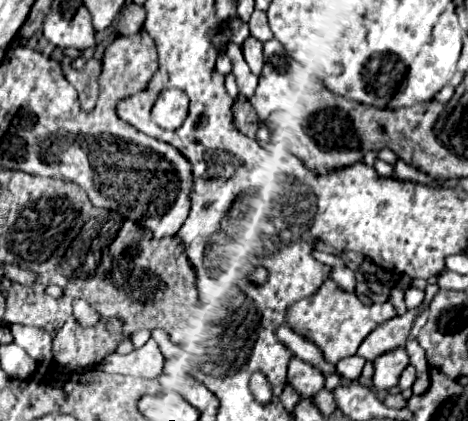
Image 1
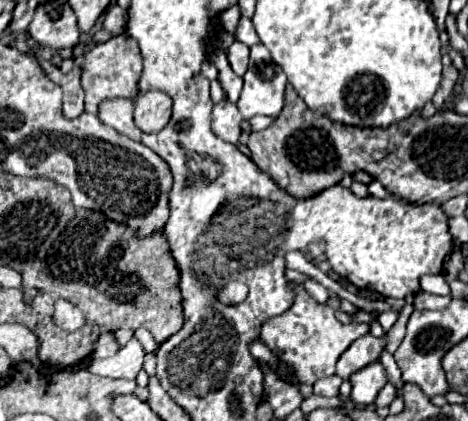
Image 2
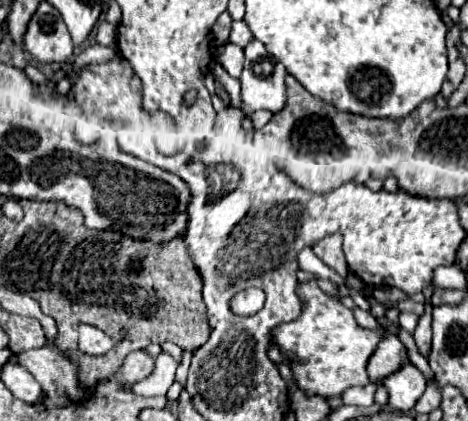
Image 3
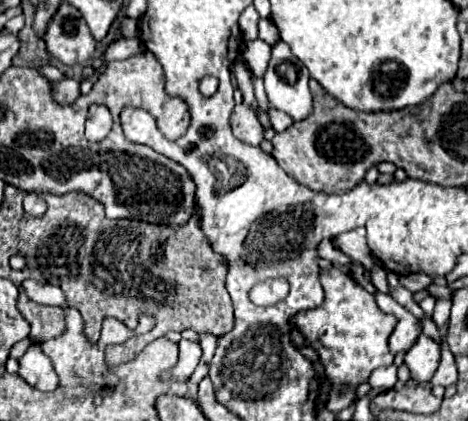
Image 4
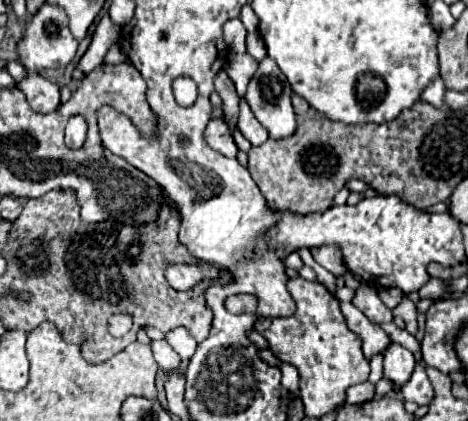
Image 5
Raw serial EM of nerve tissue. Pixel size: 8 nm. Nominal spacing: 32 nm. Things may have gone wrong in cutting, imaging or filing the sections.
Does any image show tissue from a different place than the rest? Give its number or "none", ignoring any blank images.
none

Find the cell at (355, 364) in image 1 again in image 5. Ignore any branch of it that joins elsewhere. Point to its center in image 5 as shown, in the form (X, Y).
(362, 393)

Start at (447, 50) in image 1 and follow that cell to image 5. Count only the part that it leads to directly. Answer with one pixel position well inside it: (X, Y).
(353, 38)

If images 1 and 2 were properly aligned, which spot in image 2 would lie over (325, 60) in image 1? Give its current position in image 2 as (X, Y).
(308, 79)

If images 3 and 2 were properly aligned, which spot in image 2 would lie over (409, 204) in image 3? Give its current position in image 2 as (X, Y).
(393, 209)

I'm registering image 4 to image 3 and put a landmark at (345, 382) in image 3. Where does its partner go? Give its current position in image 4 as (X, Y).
(369, 363)

